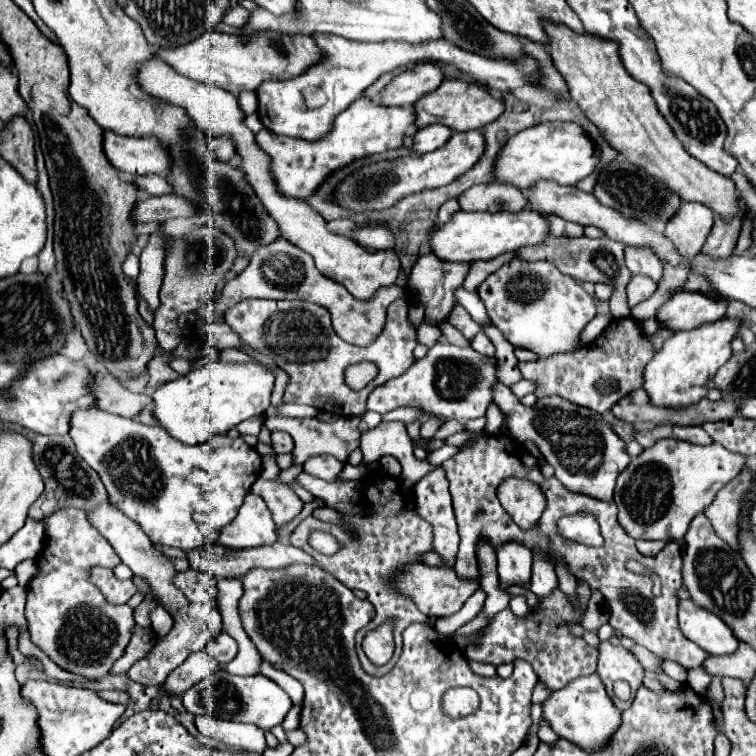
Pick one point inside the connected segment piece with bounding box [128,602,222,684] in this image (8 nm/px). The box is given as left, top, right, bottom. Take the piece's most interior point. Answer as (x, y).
(195, 625)

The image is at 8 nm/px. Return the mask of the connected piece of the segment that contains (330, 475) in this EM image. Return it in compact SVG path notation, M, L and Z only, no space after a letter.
M320 454L320 456L312 456L308 458L308 462L304 462L304 472L318 476L326 482L344 482L340 478L340 472L344 470L344 464L328 454Z

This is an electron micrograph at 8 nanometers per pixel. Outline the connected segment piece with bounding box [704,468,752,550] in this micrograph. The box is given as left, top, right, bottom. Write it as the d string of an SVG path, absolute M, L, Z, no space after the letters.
M746 468L736 480L728 482L714 498L714 502L704 510L708 520L712 522L716 534L724 538L734 550L738 550L738 514L740 514L740 504L748 496L752 482L752 470Z

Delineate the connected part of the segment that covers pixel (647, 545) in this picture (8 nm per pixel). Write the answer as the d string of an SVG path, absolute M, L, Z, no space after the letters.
M636 540L636 548L644 556L656 556L666 542L650 542L650 540Z

